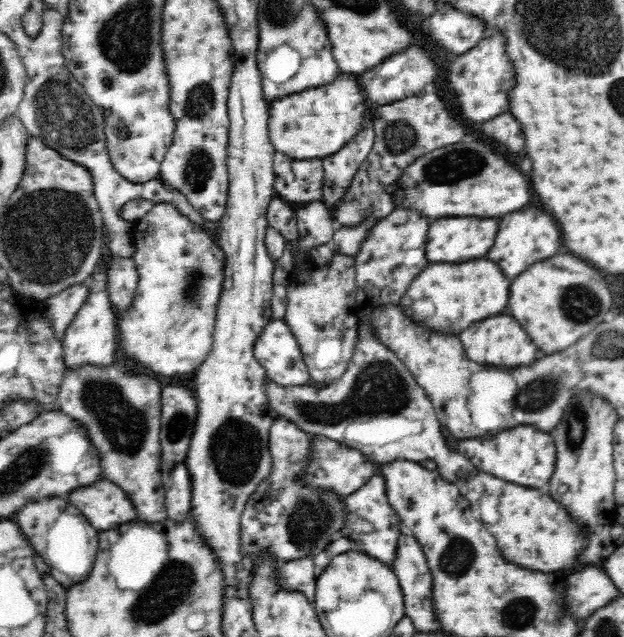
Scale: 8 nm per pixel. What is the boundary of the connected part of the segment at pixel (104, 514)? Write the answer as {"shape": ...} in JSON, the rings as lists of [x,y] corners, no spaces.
{"shape":[[[111,480],[81,487],[66,498],[76,504],[98,532],[116,528],[138,516],[132,496]]]}

